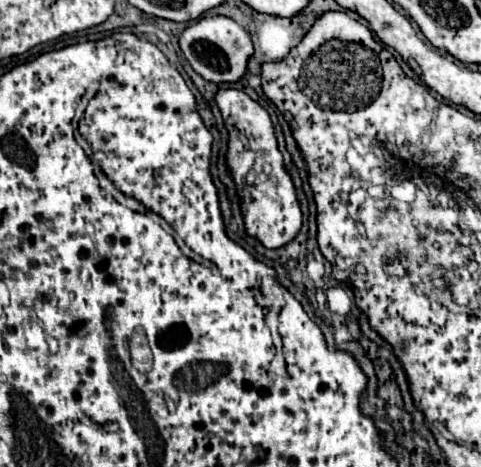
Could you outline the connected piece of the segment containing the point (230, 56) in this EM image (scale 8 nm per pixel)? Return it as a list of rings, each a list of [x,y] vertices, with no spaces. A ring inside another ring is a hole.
[[[202,16],[180,34],[180,50],[192,70],[208,82],[238,82],[246,72],[246,62],[254,48],[248,32],[226,16]]]

